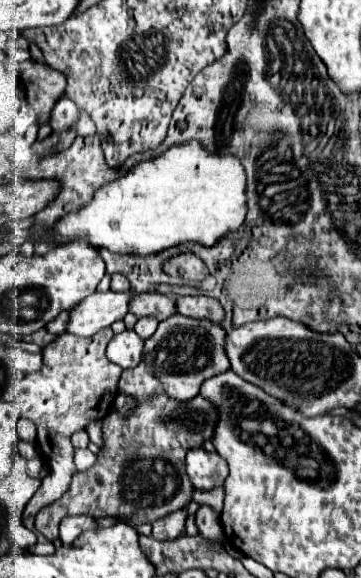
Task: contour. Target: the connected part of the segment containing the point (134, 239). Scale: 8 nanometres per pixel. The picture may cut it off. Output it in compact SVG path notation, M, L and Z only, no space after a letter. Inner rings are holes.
M197 140L169 148L163 156L137 164L127 176L101 186L95 198L77 214L69 214L55 226L55 242L85 238L97 248L107 248L119 254L157 254L181 242L201 242L213 246L229 230L237 230L245 220L245 170L235 156L219 156L207 152Z

